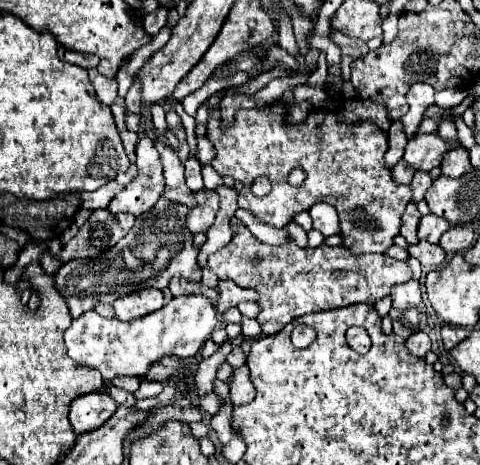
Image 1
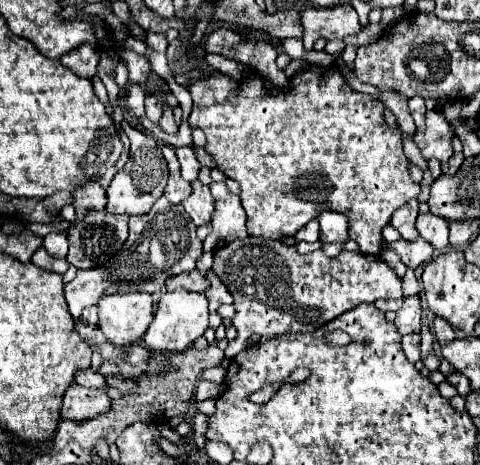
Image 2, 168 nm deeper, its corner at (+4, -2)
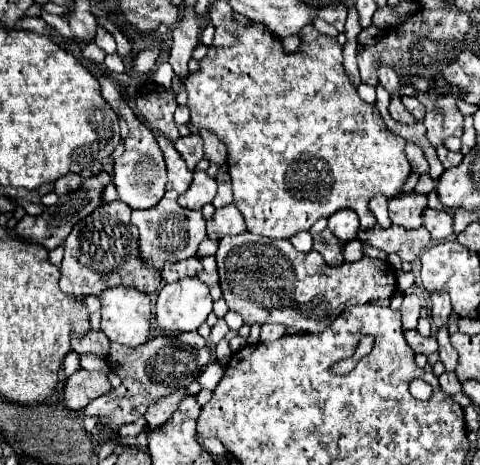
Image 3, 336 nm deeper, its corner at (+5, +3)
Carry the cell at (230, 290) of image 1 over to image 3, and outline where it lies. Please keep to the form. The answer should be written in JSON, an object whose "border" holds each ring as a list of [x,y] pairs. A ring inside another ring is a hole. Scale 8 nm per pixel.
{"border":[[[201,257],[203,263],[203,271],[199,273],[199,279],[211,289],[211,297],[213,301],[221,299],[221,287],[219,287],[219,275],[217,275],[217,265],[215,265],[215,257]]]}

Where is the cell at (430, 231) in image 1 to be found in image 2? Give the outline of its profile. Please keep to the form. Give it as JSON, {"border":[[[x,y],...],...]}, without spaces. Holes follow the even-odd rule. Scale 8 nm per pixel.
{"border":[[[430,212],[420,214],[416,220],[416,228],[424,240],[428,240],[438,252],[448,248],[448,222]]]}

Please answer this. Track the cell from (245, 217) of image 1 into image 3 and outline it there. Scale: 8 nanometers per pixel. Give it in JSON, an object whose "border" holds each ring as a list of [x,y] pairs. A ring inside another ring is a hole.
{"border":[[[309,231],[297,233],[290,238],[290,242],[299,252],[307,253],[313,248],[313,238]]]}

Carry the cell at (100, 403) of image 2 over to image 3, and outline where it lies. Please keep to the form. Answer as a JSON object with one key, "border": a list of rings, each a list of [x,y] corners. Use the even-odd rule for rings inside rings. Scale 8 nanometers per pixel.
{"border":[[[79,369],[65,383],[65,403],[69,409],[77,411],[109,391],[111,391],[111,383],[107,379],[107,373]]]}

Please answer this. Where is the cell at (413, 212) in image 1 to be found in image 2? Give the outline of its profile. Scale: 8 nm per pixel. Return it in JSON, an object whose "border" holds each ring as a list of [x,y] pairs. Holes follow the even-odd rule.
{"border":[[[410,200],[408,204],[404,204],[402,208],[398,208],[392,214],[390,224],[402,234],[404,240],[416,240],[418,238],[418,230],[416,230],[416,216],[418,216],[418,200]]]}

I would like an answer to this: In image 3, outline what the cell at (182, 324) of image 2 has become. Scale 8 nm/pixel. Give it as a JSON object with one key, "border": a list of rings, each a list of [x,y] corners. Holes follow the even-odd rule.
{"border":[[[197,277],[167,283],[157,297],[157,323],[165,331],[197,331],[211,313],[211,305],[209,287]]]}

